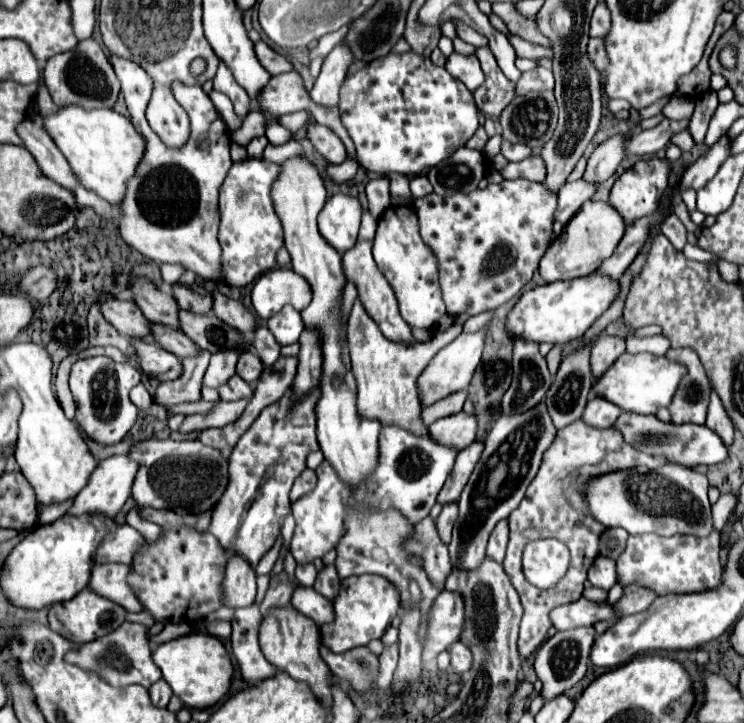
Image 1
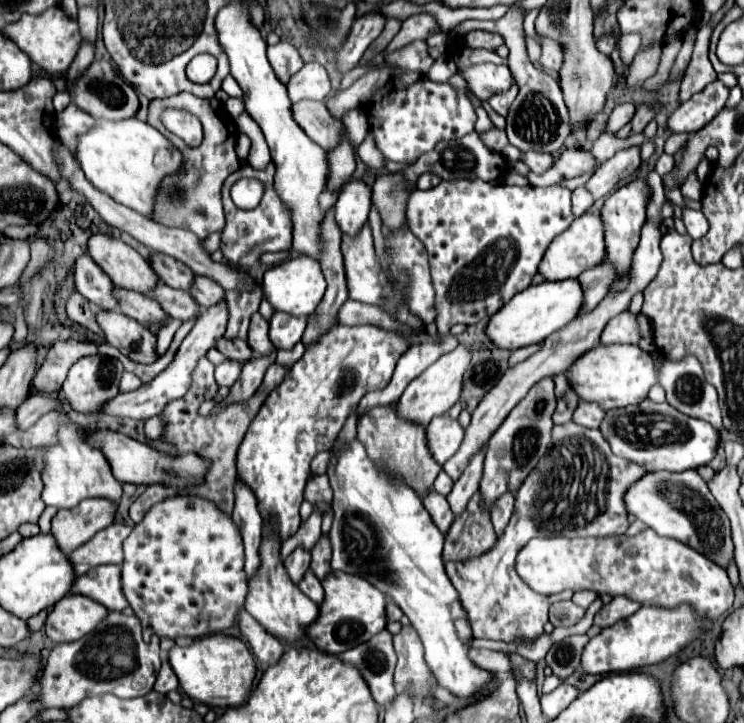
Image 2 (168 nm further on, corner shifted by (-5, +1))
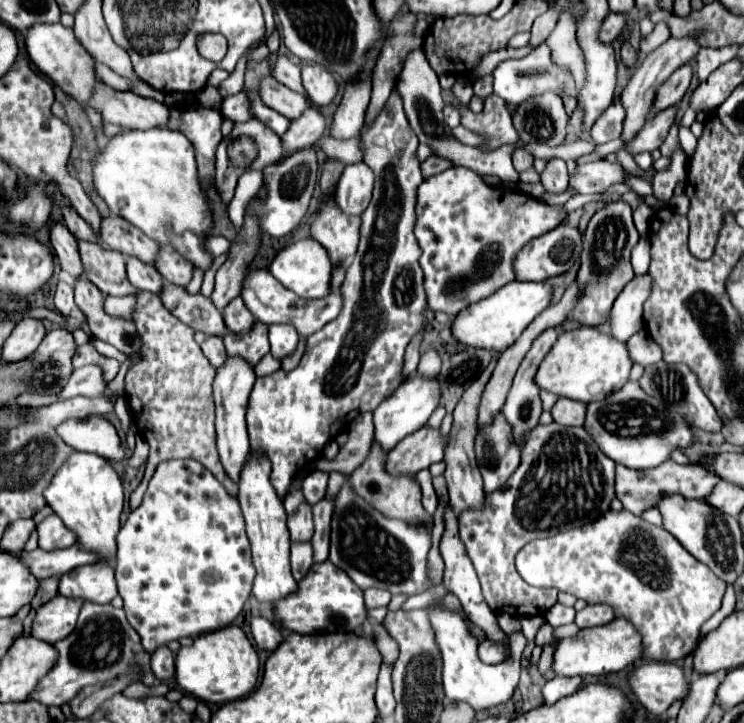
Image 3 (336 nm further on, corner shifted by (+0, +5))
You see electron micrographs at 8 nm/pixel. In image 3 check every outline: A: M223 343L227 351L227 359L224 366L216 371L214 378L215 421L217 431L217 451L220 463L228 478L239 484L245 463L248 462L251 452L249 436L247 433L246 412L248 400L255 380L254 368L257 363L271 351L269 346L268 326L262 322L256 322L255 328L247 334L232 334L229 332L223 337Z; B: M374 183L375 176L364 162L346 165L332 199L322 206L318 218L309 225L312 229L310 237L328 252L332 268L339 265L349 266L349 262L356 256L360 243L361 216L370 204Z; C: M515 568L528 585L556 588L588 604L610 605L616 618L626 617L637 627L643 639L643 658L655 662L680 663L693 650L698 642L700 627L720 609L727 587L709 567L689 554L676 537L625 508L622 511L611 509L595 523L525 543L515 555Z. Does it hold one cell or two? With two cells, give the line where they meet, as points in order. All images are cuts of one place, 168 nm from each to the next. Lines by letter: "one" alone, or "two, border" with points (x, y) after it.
A: two, border (227, 356), (240, 357), (253, 368)
B: two, border (332, 198), (335, 204), (345, 213), (360, 216)
C: one

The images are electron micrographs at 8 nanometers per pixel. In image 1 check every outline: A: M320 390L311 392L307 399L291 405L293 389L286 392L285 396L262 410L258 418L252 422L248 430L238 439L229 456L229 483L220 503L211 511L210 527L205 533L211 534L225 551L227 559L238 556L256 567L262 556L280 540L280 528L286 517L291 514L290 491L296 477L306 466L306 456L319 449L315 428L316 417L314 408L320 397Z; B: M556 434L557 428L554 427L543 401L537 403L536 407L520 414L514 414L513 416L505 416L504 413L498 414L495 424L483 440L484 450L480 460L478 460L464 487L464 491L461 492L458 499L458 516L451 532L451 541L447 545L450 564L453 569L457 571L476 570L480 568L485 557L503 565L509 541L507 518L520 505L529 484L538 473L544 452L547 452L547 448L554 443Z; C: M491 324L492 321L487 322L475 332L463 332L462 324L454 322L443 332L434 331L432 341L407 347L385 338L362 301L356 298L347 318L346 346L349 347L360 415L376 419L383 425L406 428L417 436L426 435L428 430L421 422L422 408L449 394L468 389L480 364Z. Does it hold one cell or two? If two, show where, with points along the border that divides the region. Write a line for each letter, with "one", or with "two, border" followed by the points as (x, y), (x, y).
A: one
B: two, border (506, 519), (502, 519), (488, 536), (486, 545), (487, 556)
C: two, border (462, 332), (442, 347), (429, 360), (417, 378), (417, 389), (421, 402), (424, 405)

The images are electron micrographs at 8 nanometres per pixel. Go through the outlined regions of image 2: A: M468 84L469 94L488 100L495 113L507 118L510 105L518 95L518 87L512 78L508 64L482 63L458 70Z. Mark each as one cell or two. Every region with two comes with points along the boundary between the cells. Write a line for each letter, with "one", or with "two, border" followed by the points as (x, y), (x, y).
A: two, border (514, 82), (508, 89), (497, 92), (487, 99)

